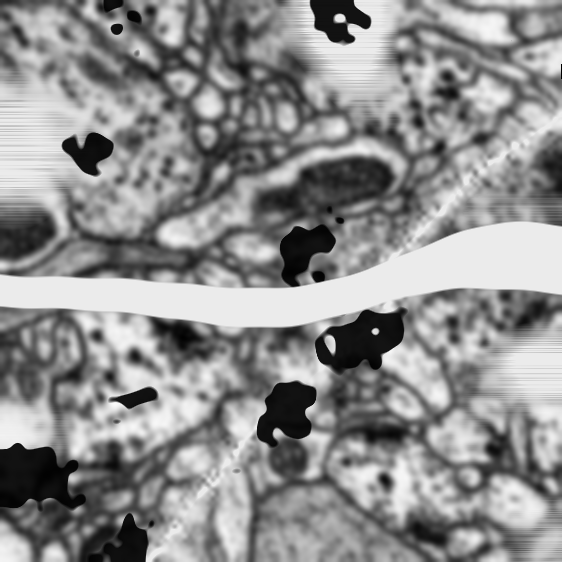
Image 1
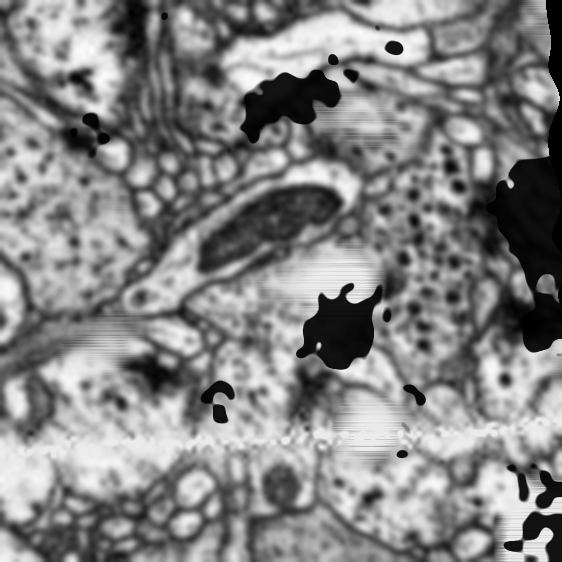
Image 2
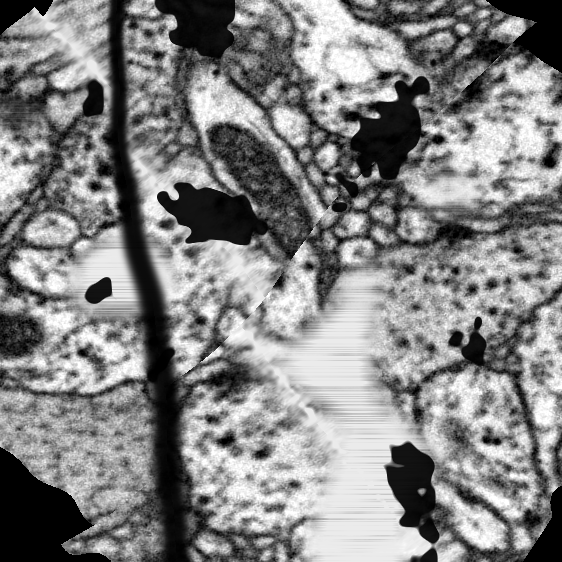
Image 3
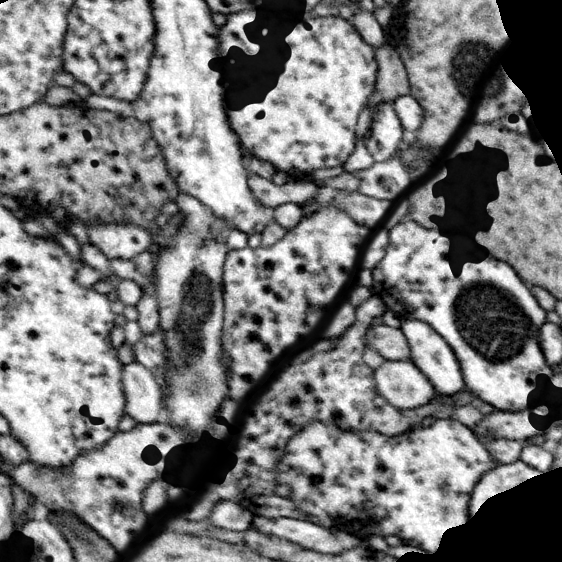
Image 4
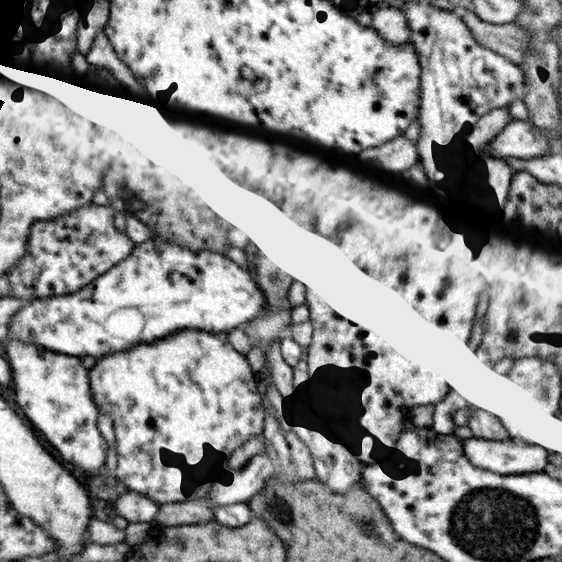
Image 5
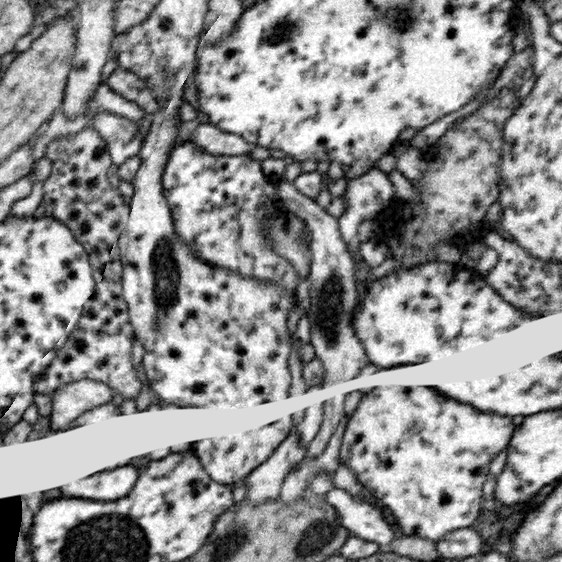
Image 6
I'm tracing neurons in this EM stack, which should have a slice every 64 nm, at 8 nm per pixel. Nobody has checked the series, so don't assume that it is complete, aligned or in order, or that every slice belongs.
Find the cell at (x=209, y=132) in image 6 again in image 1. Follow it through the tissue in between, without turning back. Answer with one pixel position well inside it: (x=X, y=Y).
(x=329, y=130)

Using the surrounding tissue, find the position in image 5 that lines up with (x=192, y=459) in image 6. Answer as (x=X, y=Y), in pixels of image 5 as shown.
(x=408, y=436)

